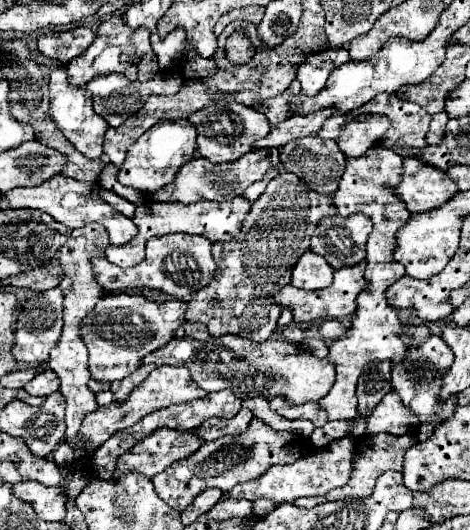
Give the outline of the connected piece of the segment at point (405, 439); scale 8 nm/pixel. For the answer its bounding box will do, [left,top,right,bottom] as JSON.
[294,434,416,508]

